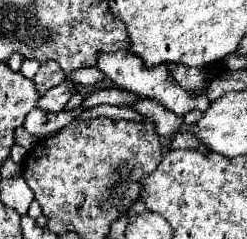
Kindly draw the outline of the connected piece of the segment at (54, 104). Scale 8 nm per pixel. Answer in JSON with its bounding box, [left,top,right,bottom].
[38,82,78,112]

